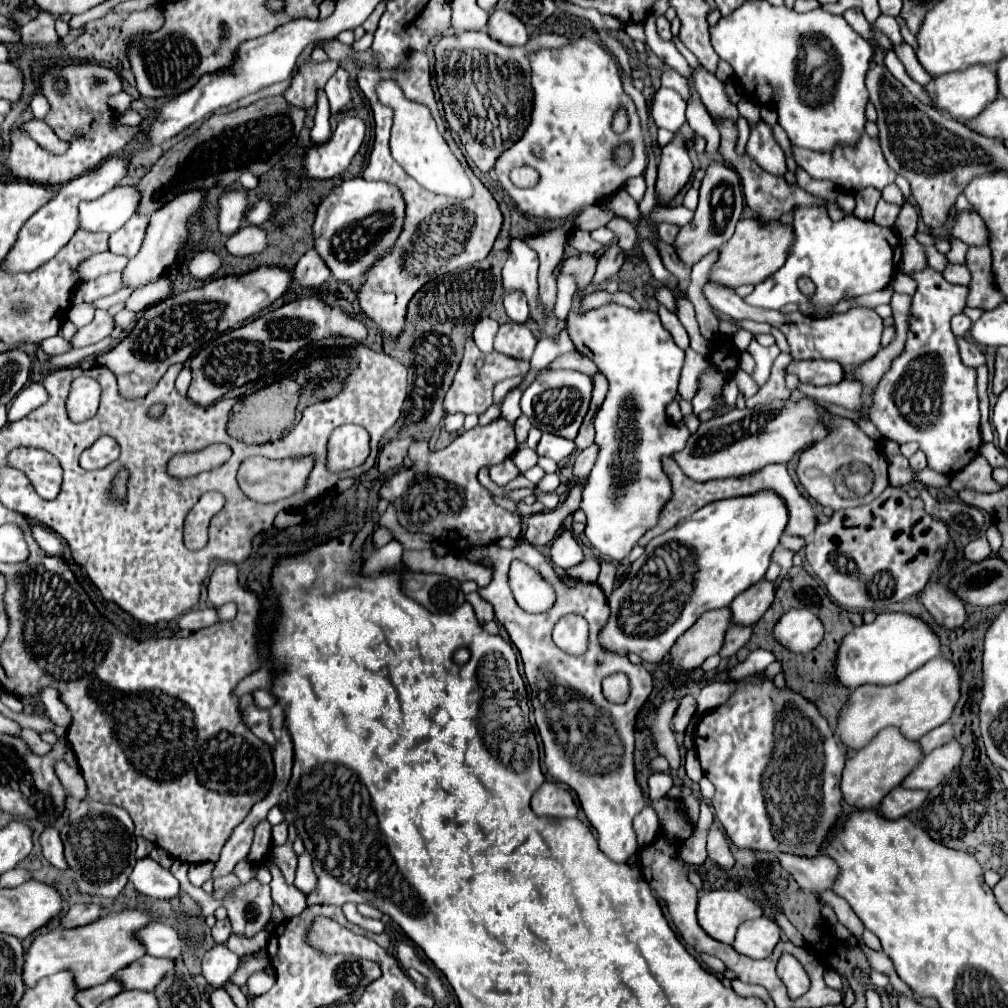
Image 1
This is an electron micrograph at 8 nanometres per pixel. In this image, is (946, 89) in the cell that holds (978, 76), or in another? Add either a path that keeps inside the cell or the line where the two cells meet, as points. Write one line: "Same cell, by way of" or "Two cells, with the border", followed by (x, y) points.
Same cell, by way of (962, 85)

